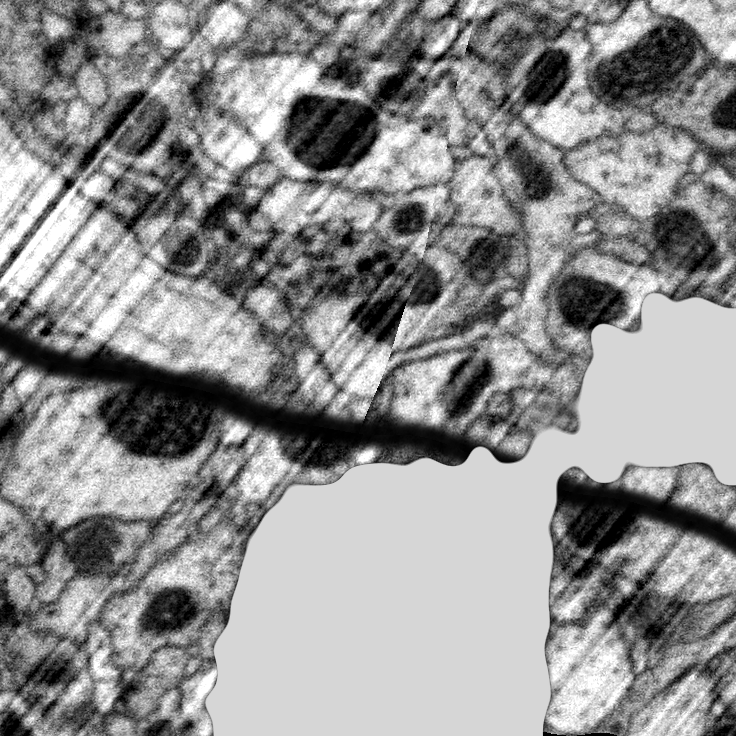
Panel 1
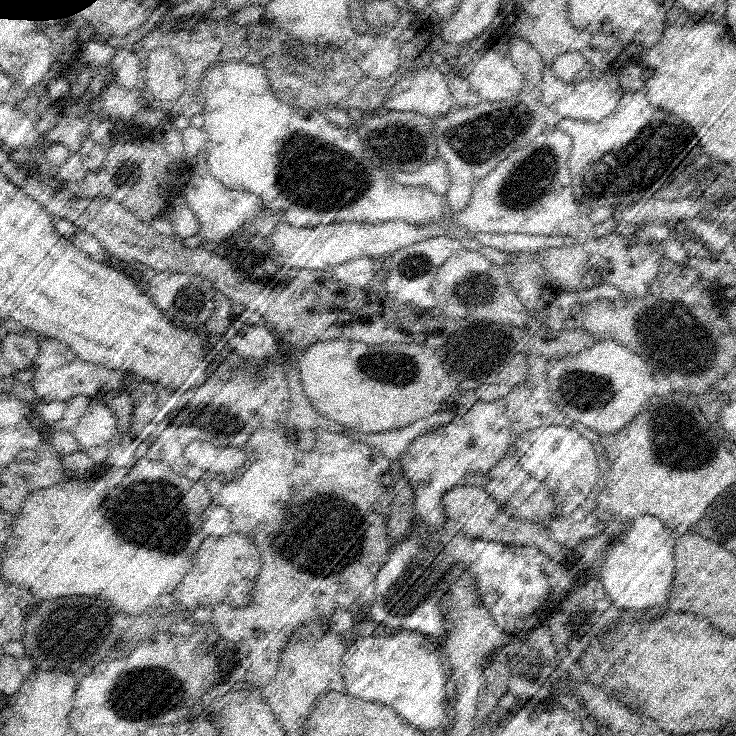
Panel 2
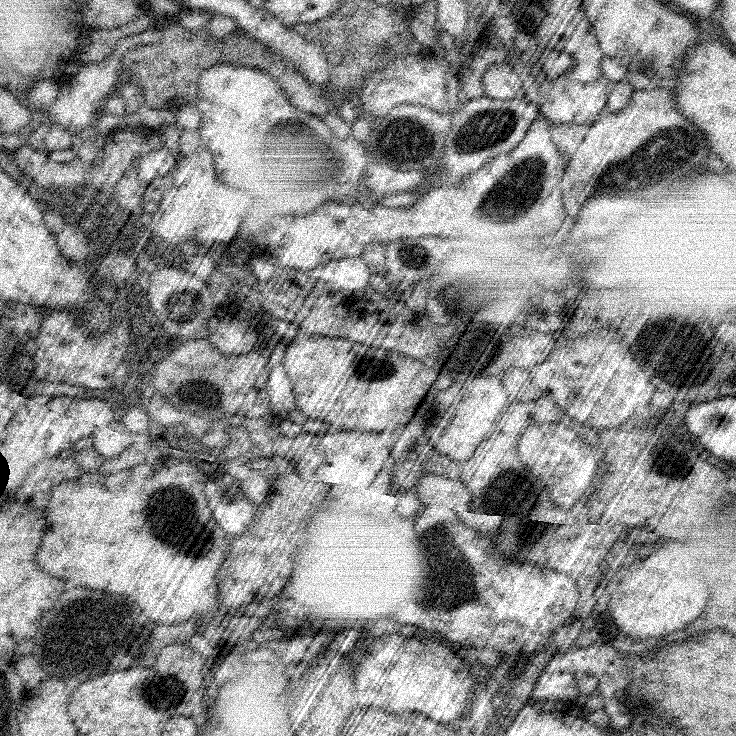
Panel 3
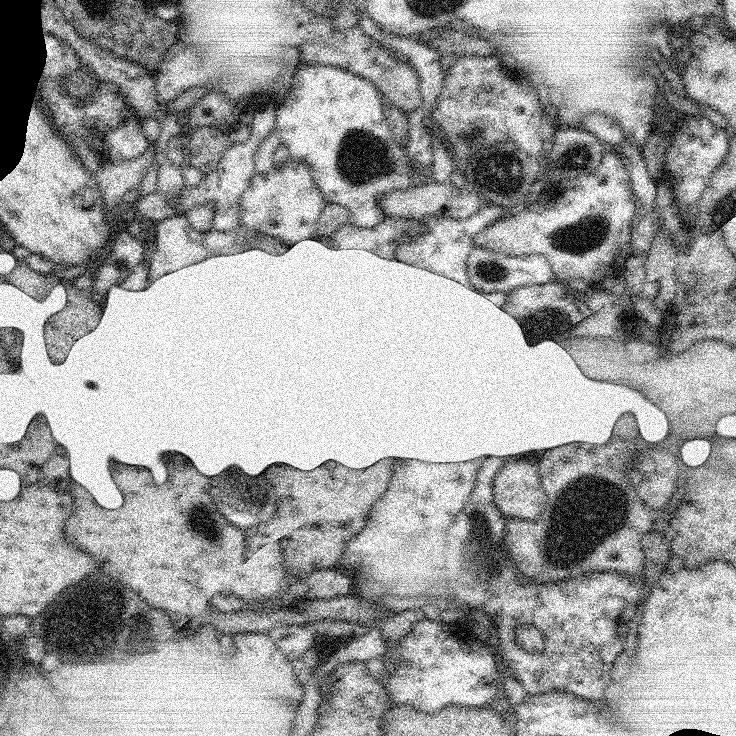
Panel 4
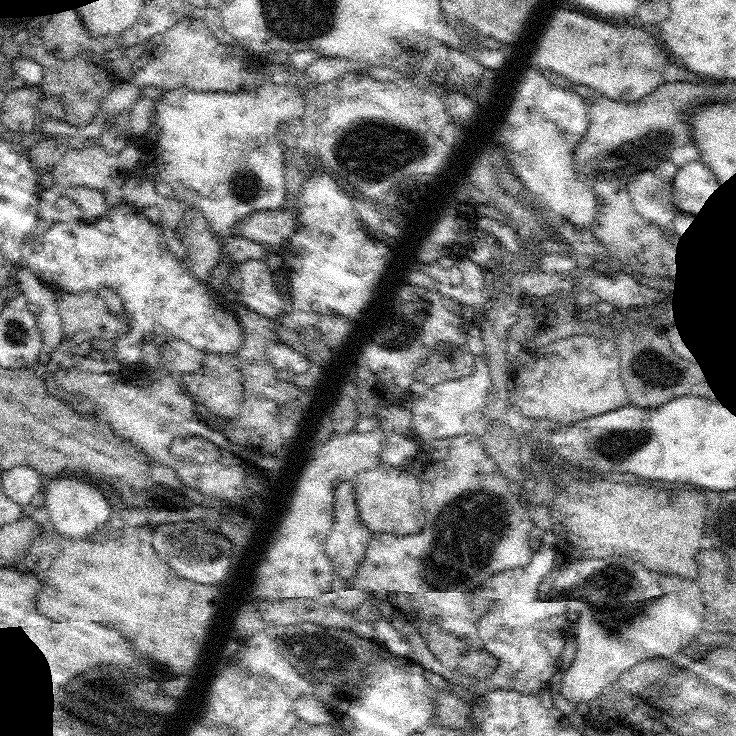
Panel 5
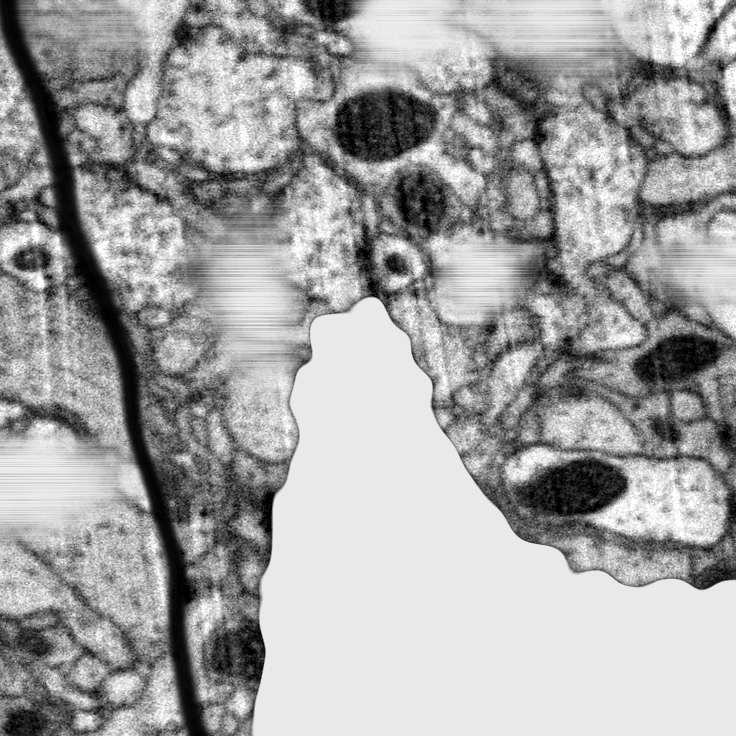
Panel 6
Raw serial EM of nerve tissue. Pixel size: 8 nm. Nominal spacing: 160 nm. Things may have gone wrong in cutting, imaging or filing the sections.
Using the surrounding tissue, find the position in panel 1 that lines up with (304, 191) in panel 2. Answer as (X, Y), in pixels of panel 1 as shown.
(308, 147)

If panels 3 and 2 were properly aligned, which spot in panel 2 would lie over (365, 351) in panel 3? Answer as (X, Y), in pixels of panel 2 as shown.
(376, 358)

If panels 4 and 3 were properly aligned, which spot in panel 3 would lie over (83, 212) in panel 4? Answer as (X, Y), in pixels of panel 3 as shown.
(8, 230)

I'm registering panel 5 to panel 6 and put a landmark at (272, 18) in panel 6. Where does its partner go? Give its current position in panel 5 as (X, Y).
(239, 49)

